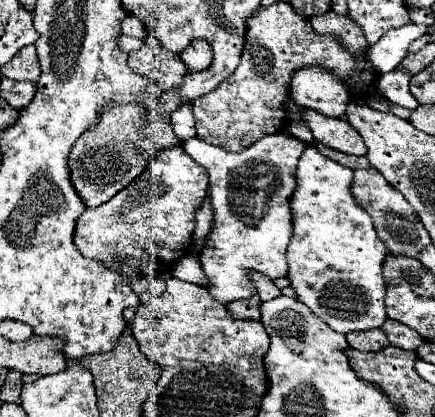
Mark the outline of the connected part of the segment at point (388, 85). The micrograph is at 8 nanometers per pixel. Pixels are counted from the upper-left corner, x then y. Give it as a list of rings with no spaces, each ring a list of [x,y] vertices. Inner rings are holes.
[[[391,71],[391,73],[381,75],[379,79],[381,79],[381,81],[377,81],[379,93],[383,93],[395,105],[401,105],[401,107],[411,109],[411,111],[419,105],[409,91],[409,75],[407,73]]]

